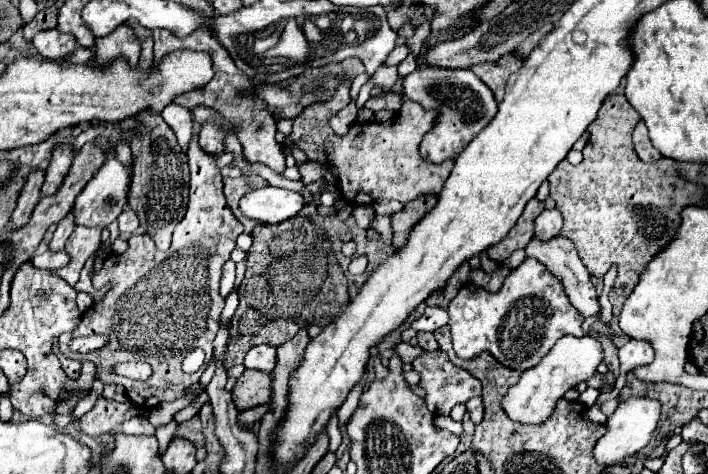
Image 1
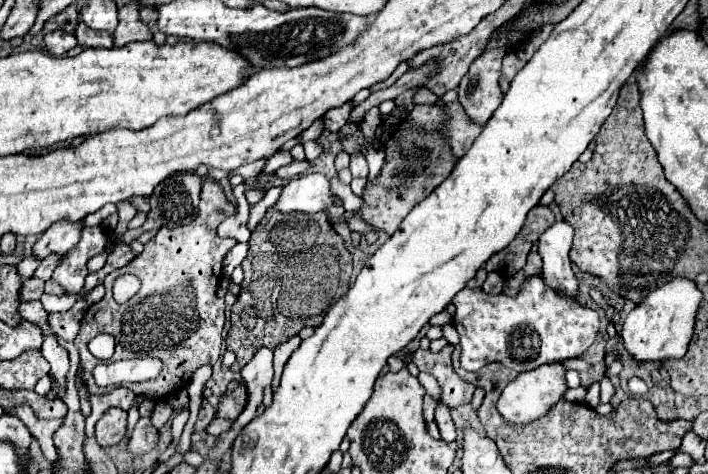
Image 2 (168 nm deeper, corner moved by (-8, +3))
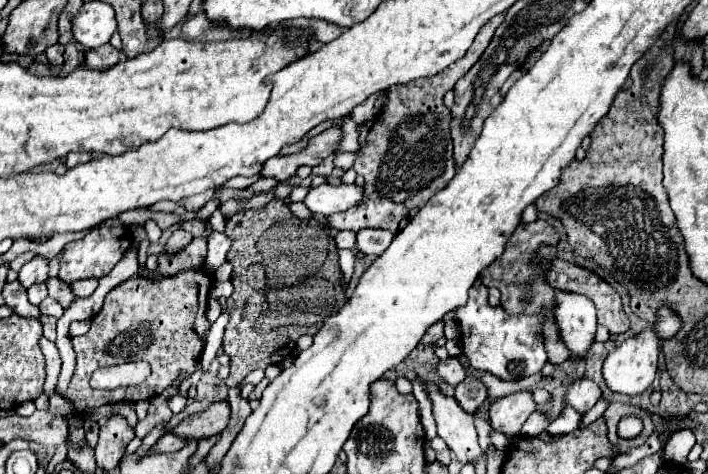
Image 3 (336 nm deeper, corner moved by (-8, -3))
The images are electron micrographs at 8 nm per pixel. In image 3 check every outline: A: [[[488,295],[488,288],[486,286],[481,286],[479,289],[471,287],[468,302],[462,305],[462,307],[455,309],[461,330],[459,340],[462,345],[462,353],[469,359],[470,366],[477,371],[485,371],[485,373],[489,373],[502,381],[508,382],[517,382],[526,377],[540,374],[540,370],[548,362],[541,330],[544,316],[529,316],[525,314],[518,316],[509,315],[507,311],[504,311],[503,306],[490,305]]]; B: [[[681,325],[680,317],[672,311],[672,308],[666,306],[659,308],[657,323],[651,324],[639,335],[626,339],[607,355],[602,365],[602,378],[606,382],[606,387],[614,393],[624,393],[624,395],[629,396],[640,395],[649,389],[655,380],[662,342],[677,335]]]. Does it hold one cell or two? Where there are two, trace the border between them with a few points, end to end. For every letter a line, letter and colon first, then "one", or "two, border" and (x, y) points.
A: one
B: one

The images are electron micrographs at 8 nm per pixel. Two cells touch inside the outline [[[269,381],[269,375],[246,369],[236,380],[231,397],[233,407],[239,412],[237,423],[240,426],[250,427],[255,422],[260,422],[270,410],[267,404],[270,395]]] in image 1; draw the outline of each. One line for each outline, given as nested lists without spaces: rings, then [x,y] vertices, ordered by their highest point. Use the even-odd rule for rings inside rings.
[[[244,370],[231,390],[233,407],[237,412],[243,412],[268,403],[270,376],[263,372]]]
[[[267,403],[256,407],[254,406],[254,408],[248,410],[243,410],[237,417],[237,423],[239,423],[240,426],[250,427],[254,425],[255,422],[260,422],[261,418],[268,413],[268,410],[270,410],[270,408]]]

